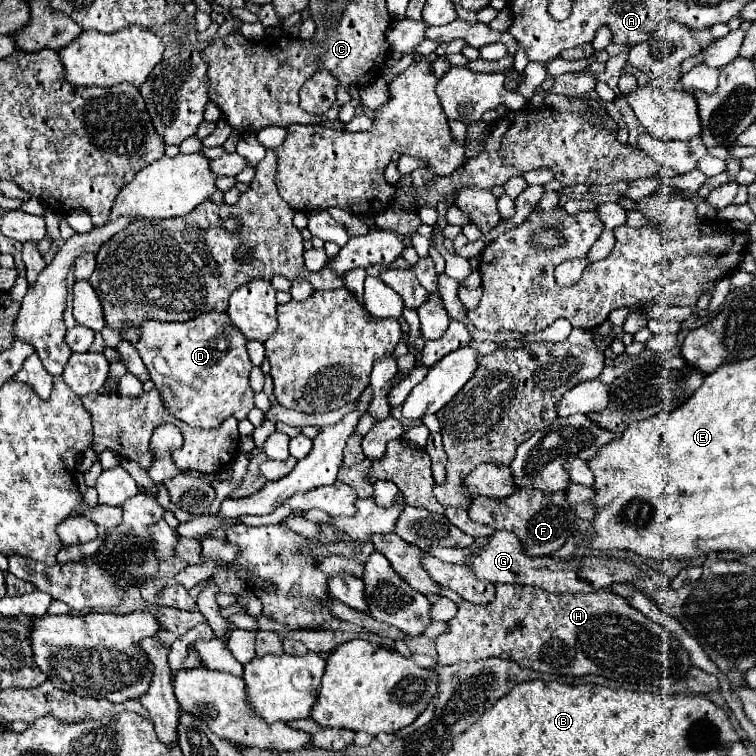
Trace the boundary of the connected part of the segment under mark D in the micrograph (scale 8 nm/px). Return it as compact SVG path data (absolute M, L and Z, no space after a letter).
M207 312L187 322L159 322L159 320L145 320L139 328L139 340L133 344L141 360L145 362L155 388L161 392L163 404L167 410L183 420L189 426L213 428L219 426L225 418L235 416L237 420L247 418L249 410L253 408L253 390L249 386L249 372L253 368L247 348L245 336L239 328L233 326L227 312Z

